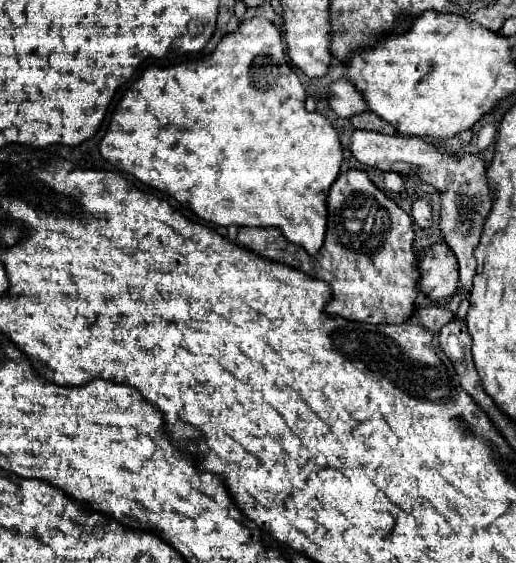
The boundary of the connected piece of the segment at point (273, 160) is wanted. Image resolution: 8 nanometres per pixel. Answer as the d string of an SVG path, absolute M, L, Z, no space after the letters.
M263 17L247 19L239 25L237 33L229 33L221 39L217 49L203 57L179 63L175 67L149 67L141 79L137 79L131 89L125 93L125 97L119 101L111 125L99 145L101 155L113 163L119 171L133 175L147 187L153 187L157 191L163 191L177 199L181 205L187 205L199 219L215 225L235 225L235 227L277 227L287 241L297 243L305 247L309 255L315 255L325 239L327 231L327 193L331 185L335 183L335 177L339 177L341 163L343 163L343 147L339 133L333 129L327 117L321 113L311 113L305 109L305 91L299 81L299 77L293 73L293 69L285 61L285 49L281 41L281 29L275 27L271 21Z

